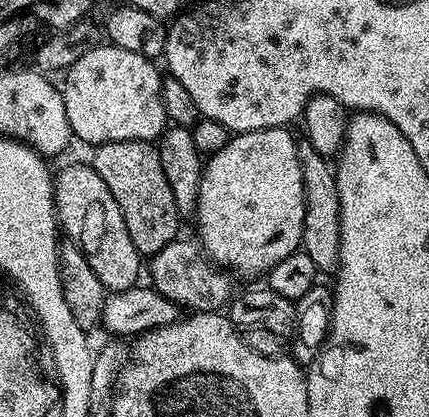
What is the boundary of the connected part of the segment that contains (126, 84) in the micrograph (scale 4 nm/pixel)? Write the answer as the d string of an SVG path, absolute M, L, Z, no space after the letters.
M109 44L91 45L89 48L82 51L81 56L76 59L73 64L65 71L66 83L61 83L60 89L62 92L62 99L64 100L64 112L68 112L68 124L70 125L71 135L75 139L78 138L82 142L90 142L91 147L103 146L106 142L119 142L120 140L140 140L141 142L154 142L162 137L163 130L167 129L168 119L164 112L164 100L162 99L162 80L163 75L158 74L158 70L153 61L144 56L140 56L136 52L128 52L119 46L111 46Z

